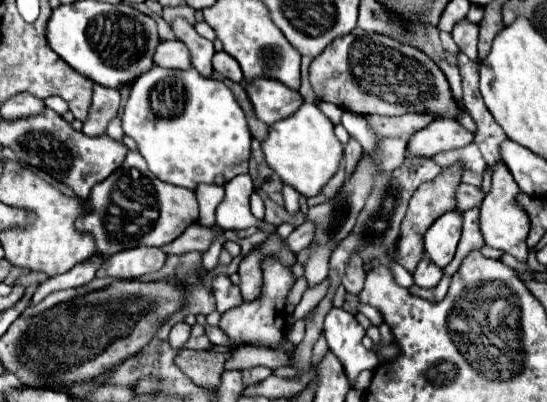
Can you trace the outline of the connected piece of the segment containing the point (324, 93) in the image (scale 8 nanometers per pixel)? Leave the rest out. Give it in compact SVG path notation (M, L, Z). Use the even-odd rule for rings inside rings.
M354 28L348 36L340 36L324 48L310 64L308 78L314 94L322 102L332 102L342 110L370 116L402 116L406 112L426 112L436 118L458 116L458 106L450 94L450 86L442 70L408 44L376 32Z

